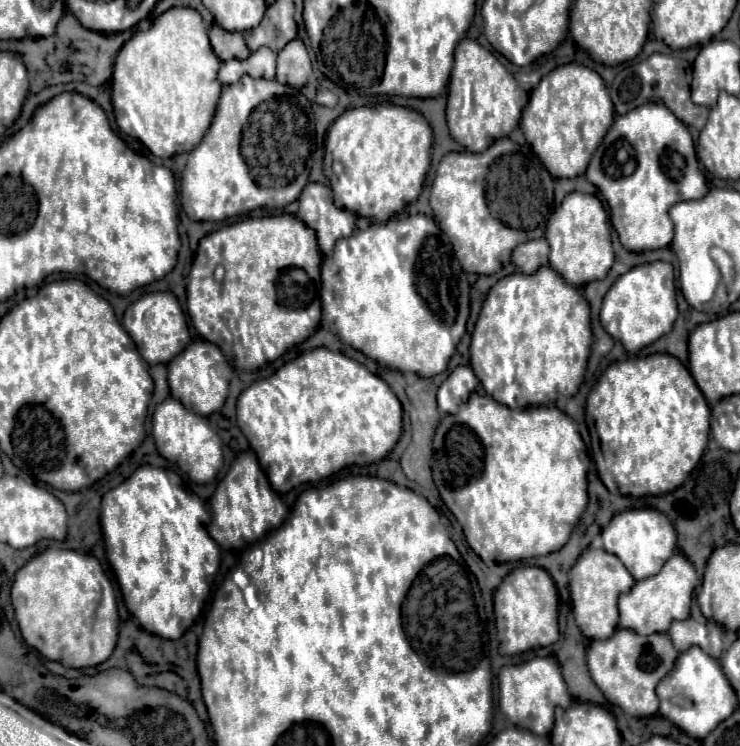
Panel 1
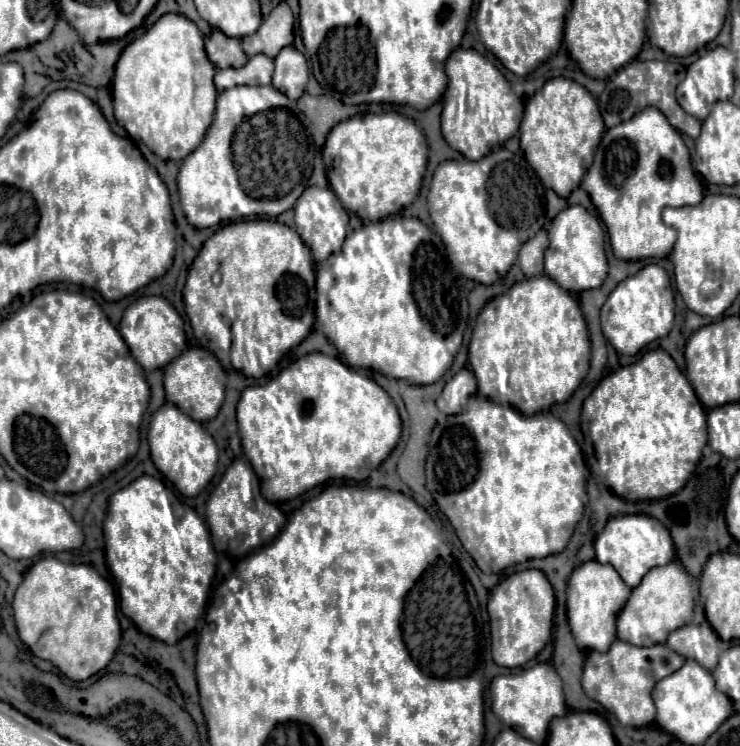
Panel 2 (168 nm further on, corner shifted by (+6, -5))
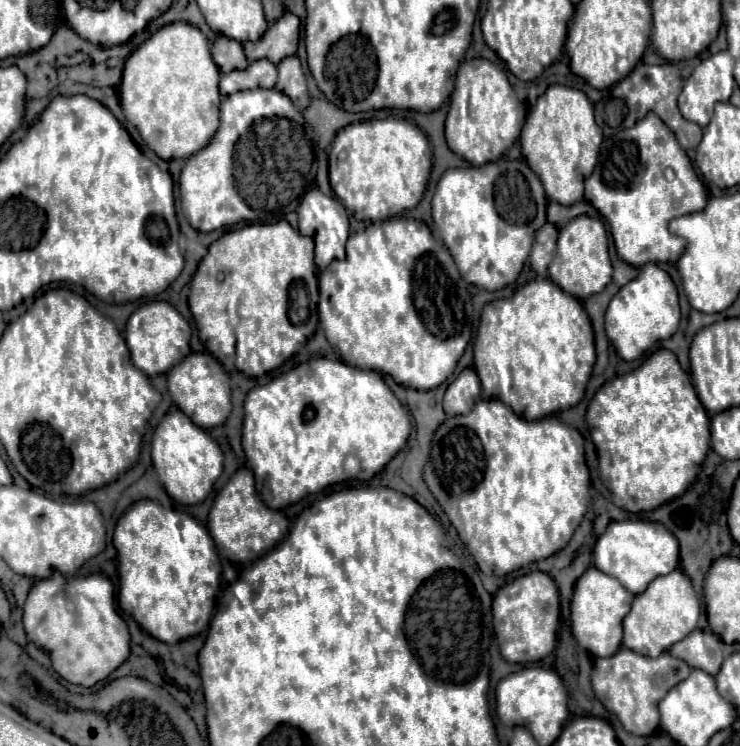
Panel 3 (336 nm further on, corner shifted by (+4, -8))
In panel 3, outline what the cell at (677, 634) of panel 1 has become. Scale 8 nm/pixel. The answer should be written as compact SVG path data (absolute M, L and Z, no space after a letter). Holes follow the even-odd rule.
M700 629L692 631L686 639L674 643L670 647L670 655L686 661L690 667L694 669L702 669L710 675L716 675L722 663L722 653L718 653L718 665L714 661L714 655L708 651L706 641L704 641L704 633Z

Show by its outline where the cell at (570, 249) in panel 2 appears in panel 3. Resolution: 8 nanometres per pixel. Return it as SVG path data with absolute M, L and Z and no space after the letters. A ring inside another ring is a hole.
M580 215L572 219L564 229L560 229L556 257L548 267L548 275L558 287L578 299L586 299L594 293L600 293L610 283L612 263L608 255L608 235L600 219Z

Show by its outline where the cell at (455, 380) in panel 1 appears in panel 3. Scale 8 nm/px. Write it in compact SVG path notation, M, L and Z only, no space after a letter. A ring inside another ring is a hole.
M466 367L444 393L444 411L448 415L466 415L480 395L480 379L472 367Z

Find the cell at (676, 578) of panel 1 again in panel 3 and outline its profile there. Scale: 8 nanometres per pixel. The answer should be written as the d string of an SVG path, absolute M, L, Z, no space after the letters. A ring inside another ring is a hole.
M674 569L668 575L660 575L658 579L654 579L650 583L650 587L642 593L636 595L632 601L632 611L626 615L624 619L624 647L628 647L630 651L638 653L638 655L648 655L648 657L658 657L660 653L668 651L678 639L684 639L698 623L698 613L700 613L700 603L698 597L694 593L694 587L690 583L690 579L686 577L684 571Z

